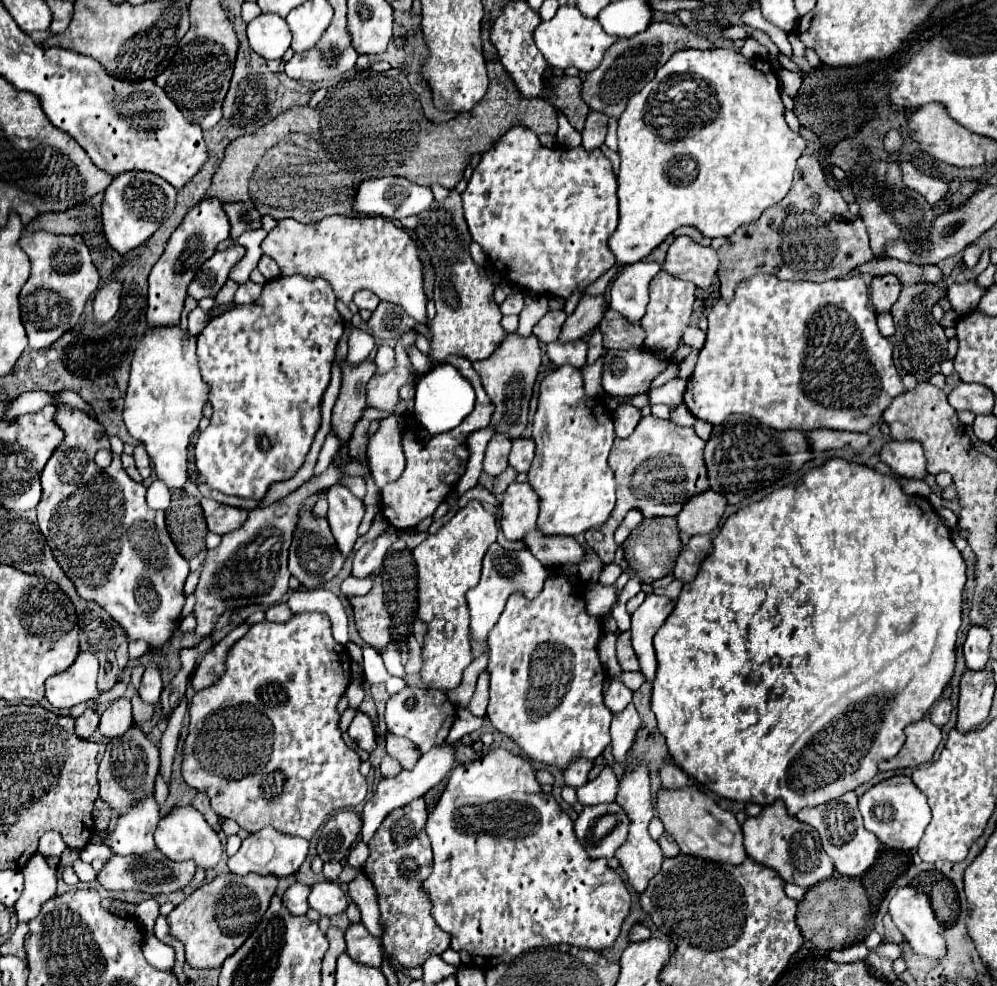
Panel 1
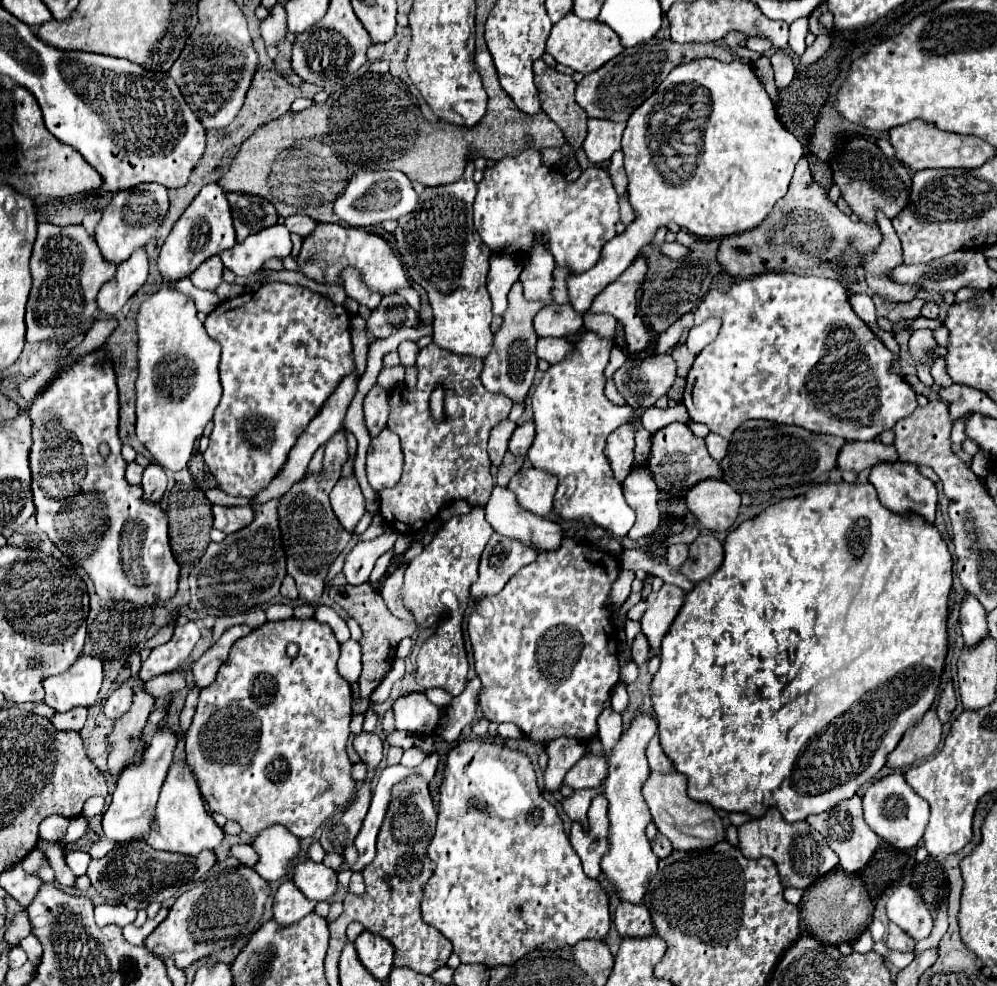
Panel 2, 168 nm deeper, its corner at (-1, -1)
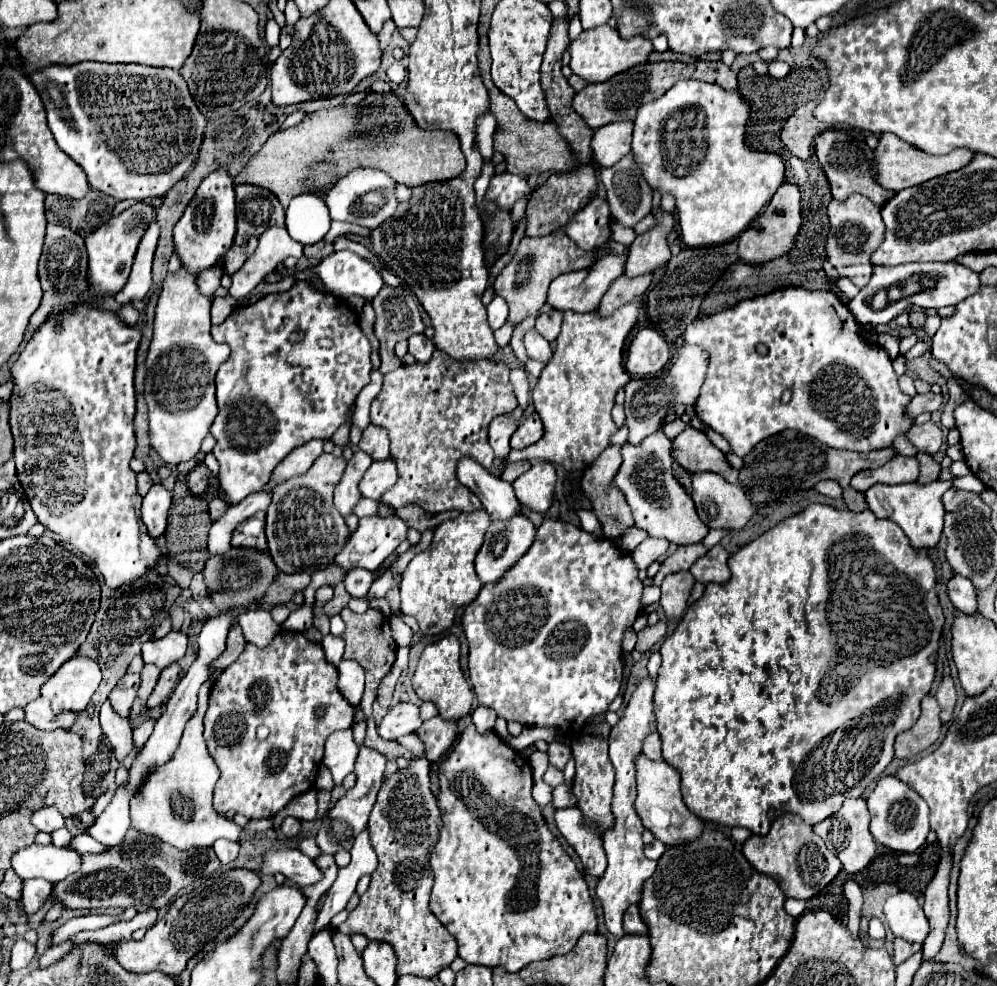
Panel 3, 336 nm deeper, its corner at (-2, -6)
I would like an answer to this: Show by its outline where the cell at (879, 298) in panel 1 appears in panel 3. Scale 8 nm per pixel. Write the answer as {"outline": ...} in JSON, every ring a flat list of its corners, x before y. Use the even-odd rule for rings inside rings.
{"outline":[[853,194,845,202,831,200,827,206,827,214,831,220,831,232,827,236,827,258,841,276,847,276,855,286,863,288,873,274,871,254,885,240,885,224,881,220,881,210,869,198]]}

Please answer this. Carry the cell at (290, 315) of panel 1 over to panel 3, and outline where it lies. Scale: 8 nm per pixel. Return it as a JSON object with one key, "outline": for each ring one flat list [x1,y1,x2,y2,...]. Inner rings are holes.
{"outline":[[299,282,295,284,289,292,283,292,283,294,267,294,263,296,261,300,257,300,255,304,249,304,249,306,237,306,223,324,217,324,217,326,211,326,211,338,215,342,225,342,229,344,231,348,231,356,225,364,221,364,219,372,217,372,217,404,219,404,219,414,211,426,211,434,213,438,217,440,215,448,213,448,213,454,219,462,219,484,221,484,221,490,223,494,231,500,231,504,237,504,241,502,243,498,247,498,249,494,257,492,267,476,271,474,271,470,297,446,313,440,313,438,331,438,335,434,335,430,343,424,345,420,345,412,349,410,349,406,353,404,353,400,357,398,359,390,369,382,369,372,371,372,371,360,369,360,369,354,371,354,371,344,369,340,363,336,363,332,359,330,359,324,357,324,357,314,349,308,349,304,345,300,337,300,335,296,329,296,329,294,323,294,323,292,315,292,307,282]]}

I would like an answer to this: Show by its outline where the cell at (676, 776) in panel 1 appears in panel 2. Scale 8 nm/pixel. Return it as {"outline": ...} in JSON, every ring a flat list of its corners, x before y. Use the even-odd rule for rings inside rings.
{"outline":[[652,737,652,741,646,747,646,755,648,755,648,765,652,771,660,771,660,773,672,771,672,761,662,751,658,737]]}

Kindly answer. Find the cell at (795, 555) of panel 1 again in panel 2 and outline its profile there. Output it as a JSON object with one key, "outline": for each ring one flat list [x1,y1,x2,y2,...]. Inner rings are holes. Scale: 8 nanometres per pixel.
{"outline":[[870,483,812,485,804,495,774,503,758,517,744,521,740,527,730,531,724,543,722,567,712,577,694,585,694,589,686,595,686,601,670,631,662,639,662,663,650,685,652,707,660,725,660,743,664,753,672,759,674,769,688,777,688,795,694,801,712,805,714,809,728,813,738,811,754,819,762,817,766,807,776,807,790,823,804,821,808,815,828,811,840,801,852,797,886,765,886,755,894,751,906,729,912,727,924,715,924,711,930,709,936,697,946,659,950,589,952,557,938,529,924,523,920,517,902,517,882,507,876,497,876,489],[860,703,866,705,858,707],[848,731,854,731,852,739,848,739]]}

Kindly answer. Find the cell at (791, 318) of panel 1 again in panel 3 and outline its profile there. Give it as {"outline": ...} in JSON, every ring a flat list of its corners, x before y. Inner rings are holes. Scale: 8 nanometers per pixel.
{"outline":[[789,286,741,300,723,312,699,316,687,326,685,342,701,346,709,354,707,376,695,402,695,414,705,426,719,432,737,456,745,456,753,444,785,428,795,428,831,448,869,452,891,446,899,434,913,426,913,418,907,414,911,396,899,390,887,352,863,336,861,324,831,290],[757,344,765,344,769,352,761,356],[785,388,793,388,793,398,787,404,781,402]]}

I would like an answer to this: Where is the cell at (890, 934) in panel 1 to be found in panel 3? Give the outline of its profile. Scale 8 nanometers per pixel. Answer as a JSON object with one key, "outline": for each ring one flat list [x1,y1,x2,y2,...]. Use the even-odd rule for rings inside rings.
{"outline":[[895,938,893,940,893,962,895,964,901,964,901,962,905,962,909,956,913,956,915,952,919,952,919,944,911,944,911,942,907,942,907,940,903,940,903,938]]}

